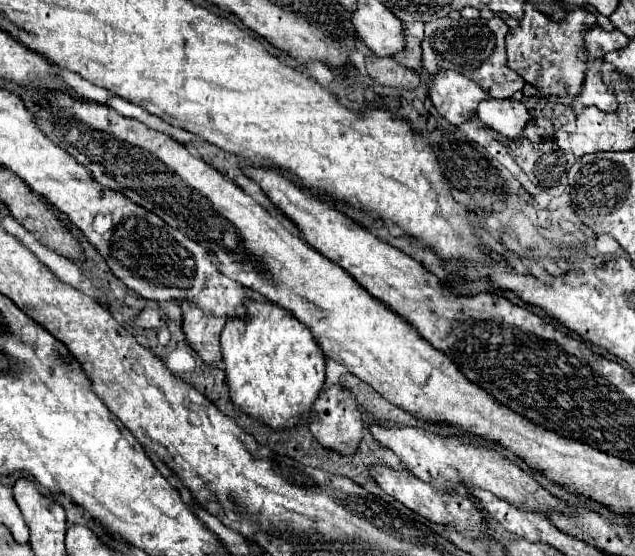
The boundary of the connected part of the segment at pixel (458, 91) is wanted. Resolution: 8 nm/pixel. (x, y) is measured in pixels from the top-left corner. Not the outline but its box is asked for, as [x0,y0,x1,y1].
[429,70,489,124]

